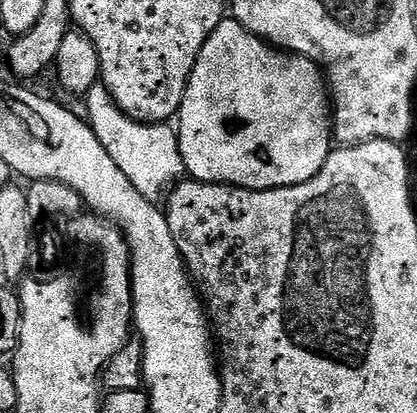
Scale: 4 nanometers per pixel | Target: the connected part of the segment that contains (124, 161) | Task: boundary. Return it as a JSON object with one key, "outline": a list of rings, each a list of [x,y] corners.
{"outline":[[[101,82],[91,86],[84,96],[84,101],[86,120],[98,136],[99,143],[110,154],[110,158],[142,195],[152,201],[161,199],[164,194],[162,190],[173,185],[175,180],[185,173],[177,129],[169,123],[146,123],[130,117],[117,107],[108,89]]]}

